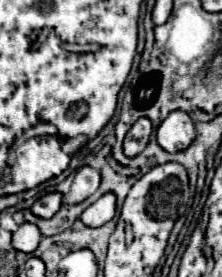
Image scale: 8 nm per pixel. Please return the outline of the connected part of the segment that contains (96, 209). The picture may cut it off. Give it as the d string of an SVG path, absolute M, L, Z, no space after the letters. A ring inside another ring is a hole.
M104 194L102 198L98 198L94 204L90 204L82 212L80 220L90 228L98 228L98 226L104 226L106 222L110 222L114 218L114 212L116 212L116 196Z

